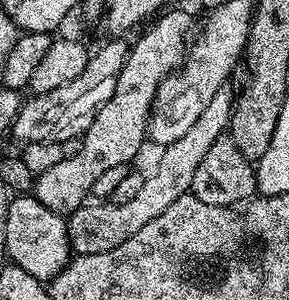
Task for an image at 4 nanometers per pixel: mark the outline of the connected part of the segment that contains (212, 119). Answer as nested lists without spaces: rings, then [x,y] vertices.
[[[227,85],[216,89],[212,101],[196,117],[196,122],[184,133],[184,137],[165,144],[161,148],[162,156],[154,167],[154,172],[147,174],[143,181],[143,188],[138,190],[135,198],[118,204],[110,201],[87,201],[77,207],[68,216],[70,250],[74,255],[91,255],[92,253],[108,253],[108,249],[116,249],[116,245],[124,245],[132,233],[140,233],[152,217],[160,217],[172,201],[187,194],[191,190],[193,177],[200,161],[208,154],[208,149],[215,145],[218,138],[227,134],[230,118],[234,112],[234,101],[236,98],[235,88]]]

